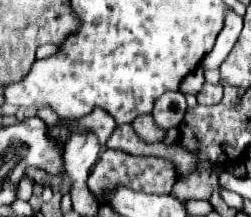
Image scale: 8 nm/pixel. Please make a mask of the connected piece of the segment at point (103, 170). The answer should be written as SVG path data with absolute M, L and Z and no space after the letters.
M105 149L103 155L99 157L97 165L93 167L89 175L89 189L97 197L105 197L107 193L115 191L115 187L129 187L133 191L143 191L143 193L171 193L173 183L177 179L175 167L161 157L135 157L123 151L115 149Z

